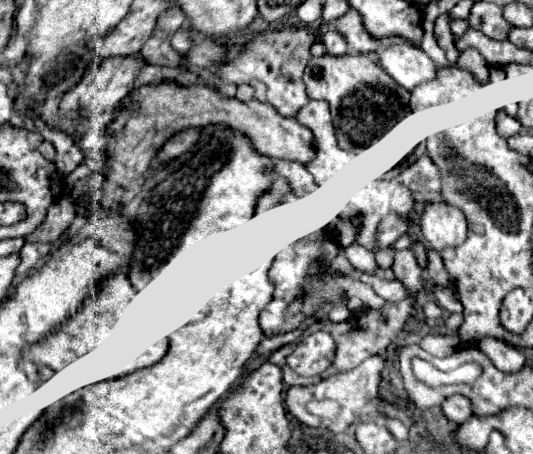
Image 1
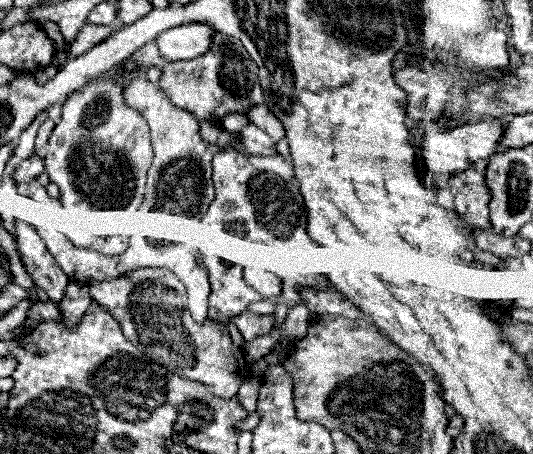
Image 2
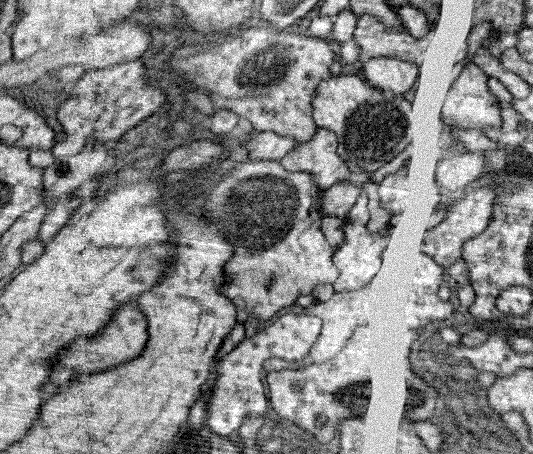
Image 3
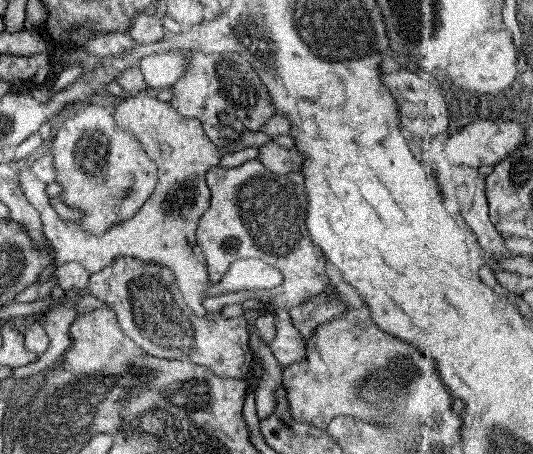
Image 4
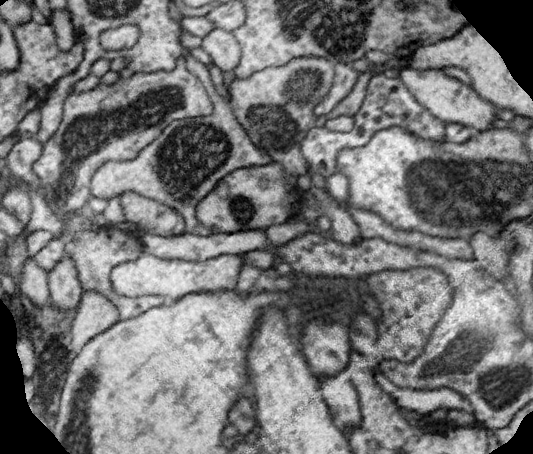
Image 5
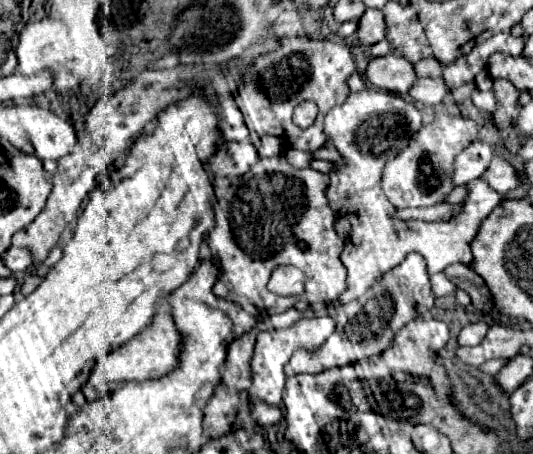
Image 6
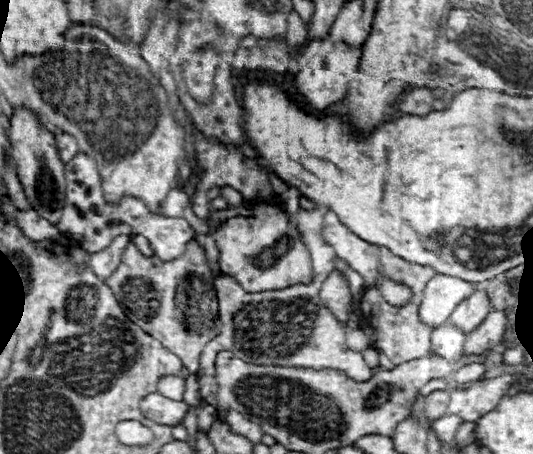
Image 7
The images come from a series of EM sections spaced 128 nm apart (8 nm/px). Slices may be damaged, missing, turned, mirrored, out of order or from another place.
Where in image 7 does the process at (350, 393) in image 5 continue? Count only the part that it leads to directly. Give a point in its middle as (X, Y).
(355, 18)

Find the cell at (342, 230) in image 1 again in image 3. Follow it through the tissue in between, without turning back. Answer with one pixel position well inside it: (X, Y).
(337, 200)

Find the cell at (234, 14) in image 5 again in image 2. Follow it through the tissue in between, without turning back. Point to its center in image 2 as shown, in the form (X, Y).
(46, 275)

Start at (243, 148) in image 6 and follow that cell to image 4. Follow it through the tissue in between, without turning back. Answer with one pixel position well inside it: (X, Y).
(280, 161)

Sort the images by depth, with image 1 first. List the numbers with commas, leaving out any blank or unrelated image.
1, 3, 6, 4, 2, 7, 5

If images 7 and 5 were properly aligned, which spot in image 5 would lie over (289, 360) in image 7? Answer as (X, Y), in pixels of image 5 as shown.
(156, 151)

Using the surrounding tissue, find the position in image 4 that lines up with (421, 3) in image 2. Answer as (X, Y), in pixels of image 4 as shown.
(420, 9)

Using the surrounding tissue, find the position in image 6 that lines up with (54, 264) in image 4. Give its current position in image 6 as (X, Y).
(478, 264)

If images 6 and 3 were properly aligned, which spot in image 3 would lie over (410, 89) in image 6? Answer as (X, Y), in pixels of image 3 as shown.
(399, 87)

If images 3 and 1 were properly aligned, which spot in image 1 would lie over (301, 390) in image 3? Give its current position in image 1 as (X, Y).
(323, 404)

